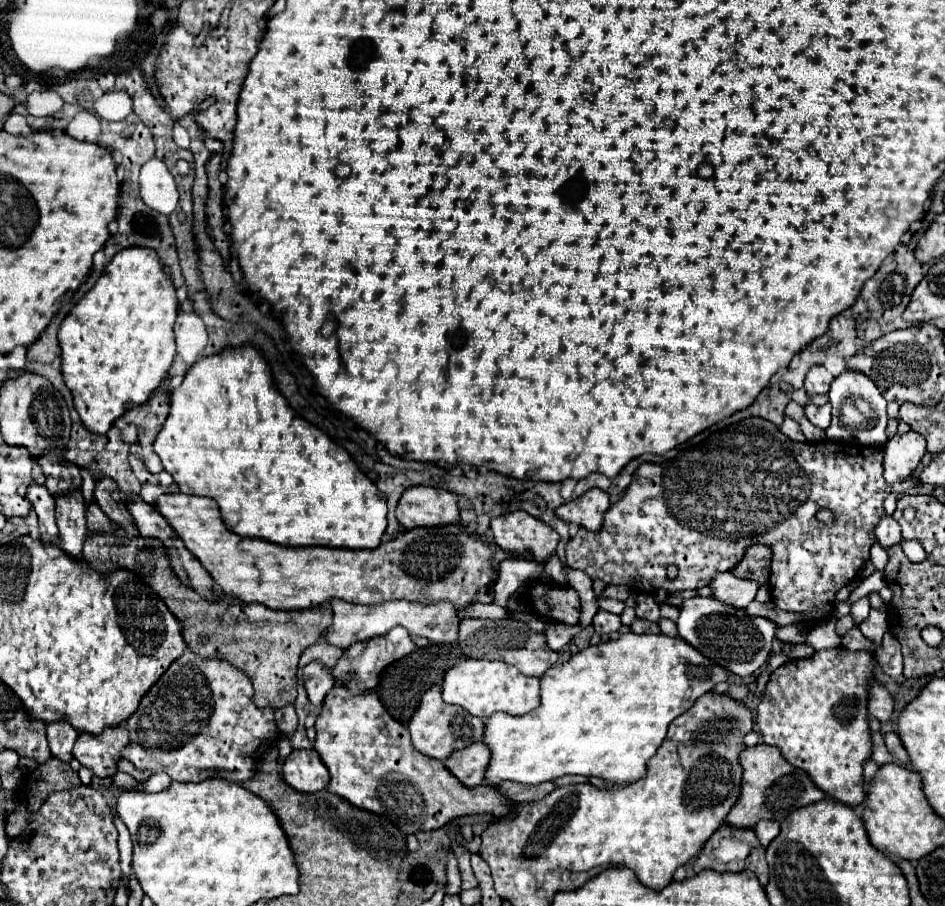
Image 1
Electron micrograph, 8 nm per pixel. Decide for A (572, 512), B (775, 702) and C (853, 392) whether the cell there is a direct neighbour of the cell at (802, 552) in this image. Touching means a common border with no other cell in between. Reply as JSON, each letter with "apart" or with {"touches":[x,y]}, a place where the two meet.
{"A":{"touches":[601,524]},"B":"apart","C":{"touches":[836,440]}}

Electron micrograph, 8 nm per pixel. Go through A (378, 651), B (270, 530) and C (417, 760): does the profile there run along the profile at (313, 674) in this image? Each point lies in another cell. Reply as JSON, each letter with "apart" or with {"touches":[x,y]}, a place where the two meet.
{"A":{"touches":[333,676]},"B":"apart","C":{"touches":[325,696]}}

